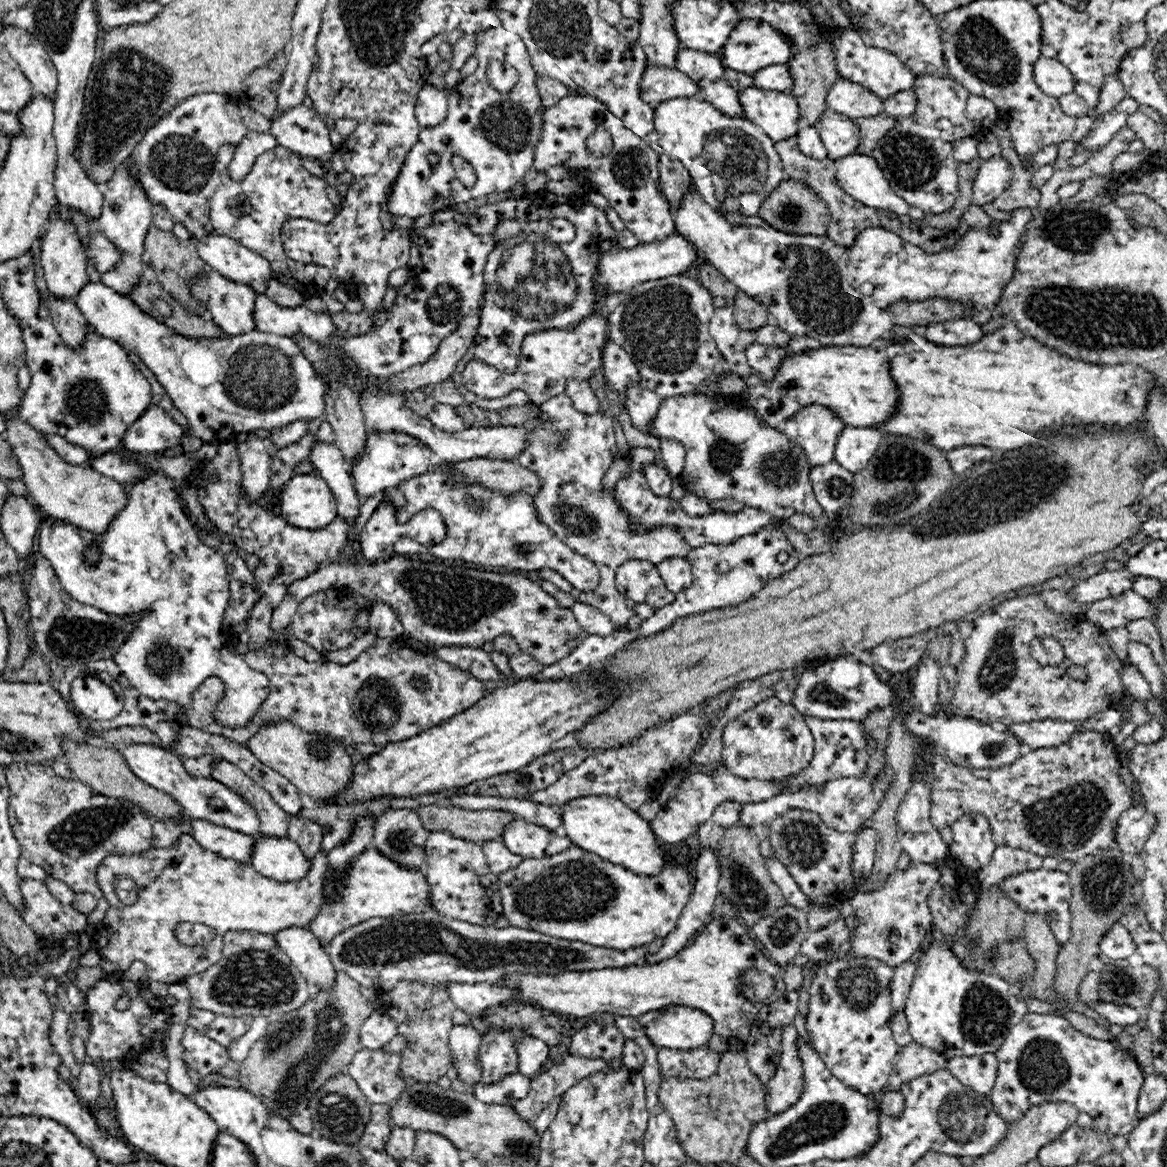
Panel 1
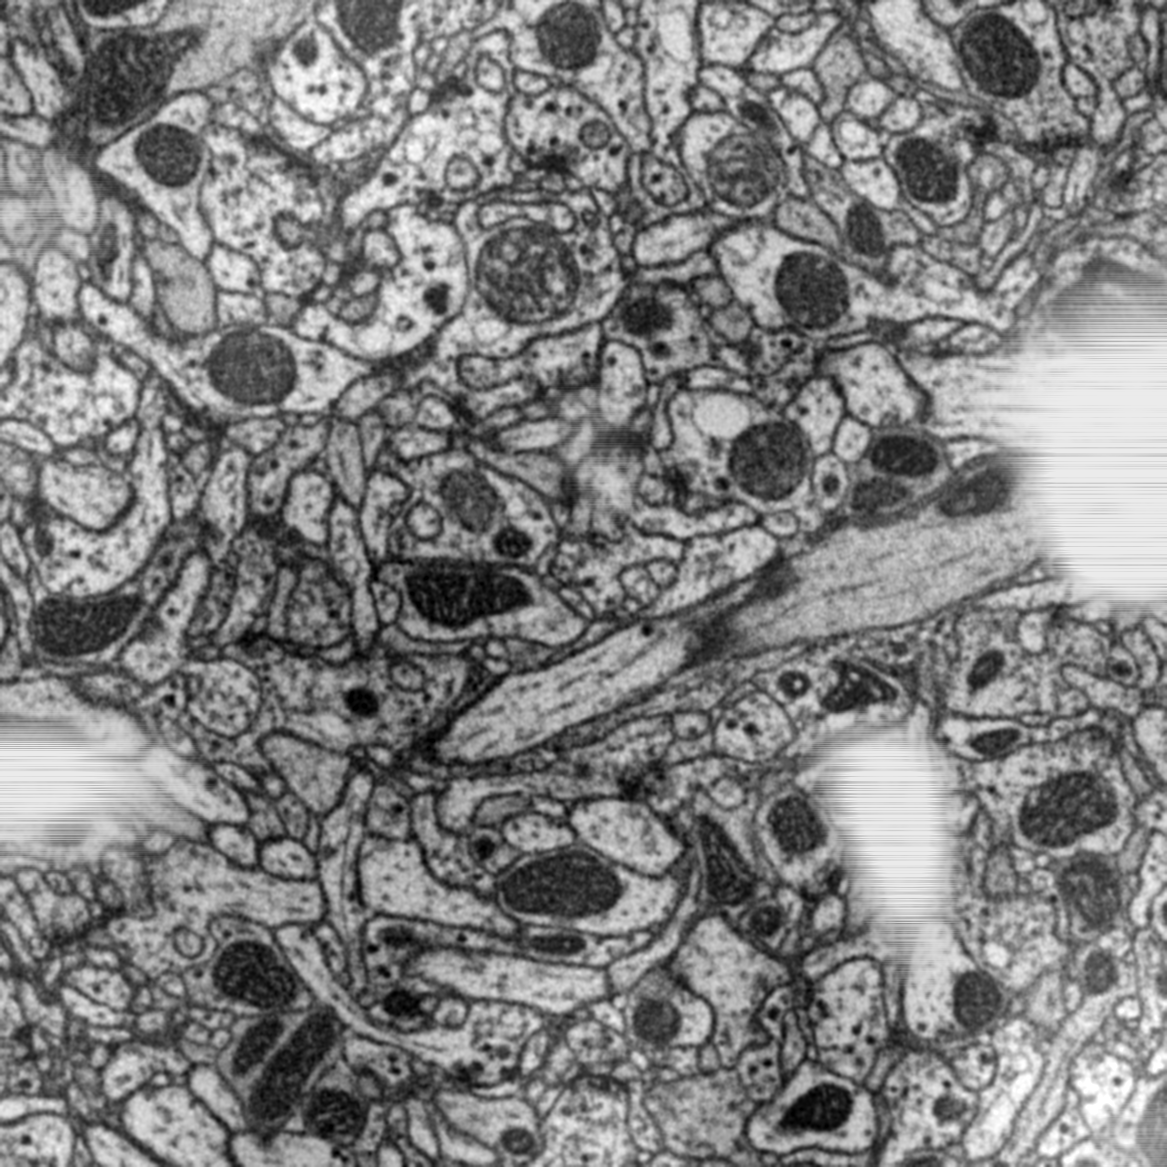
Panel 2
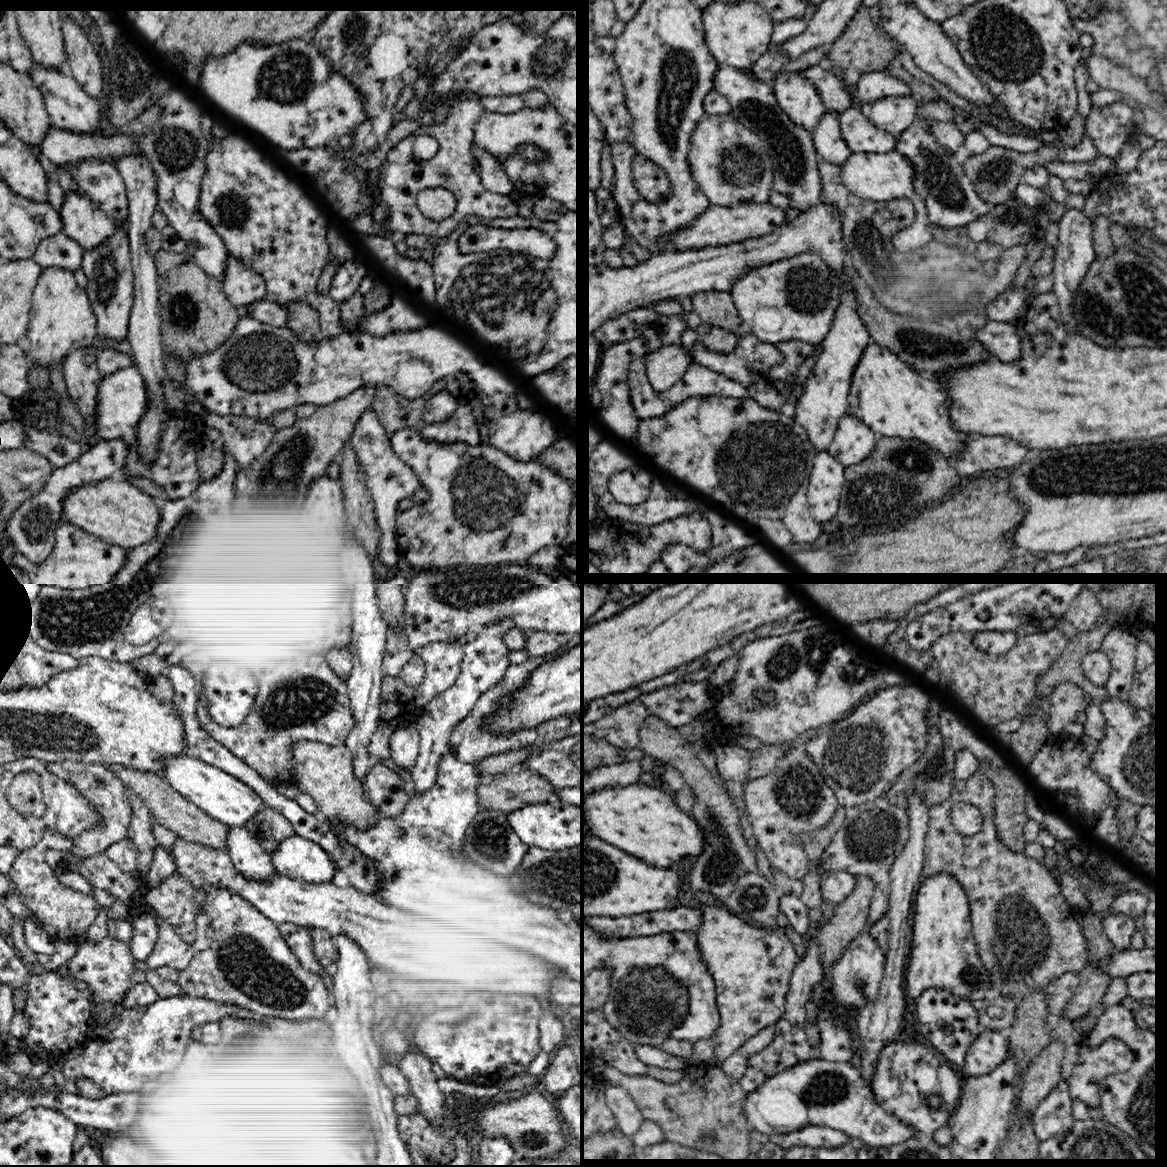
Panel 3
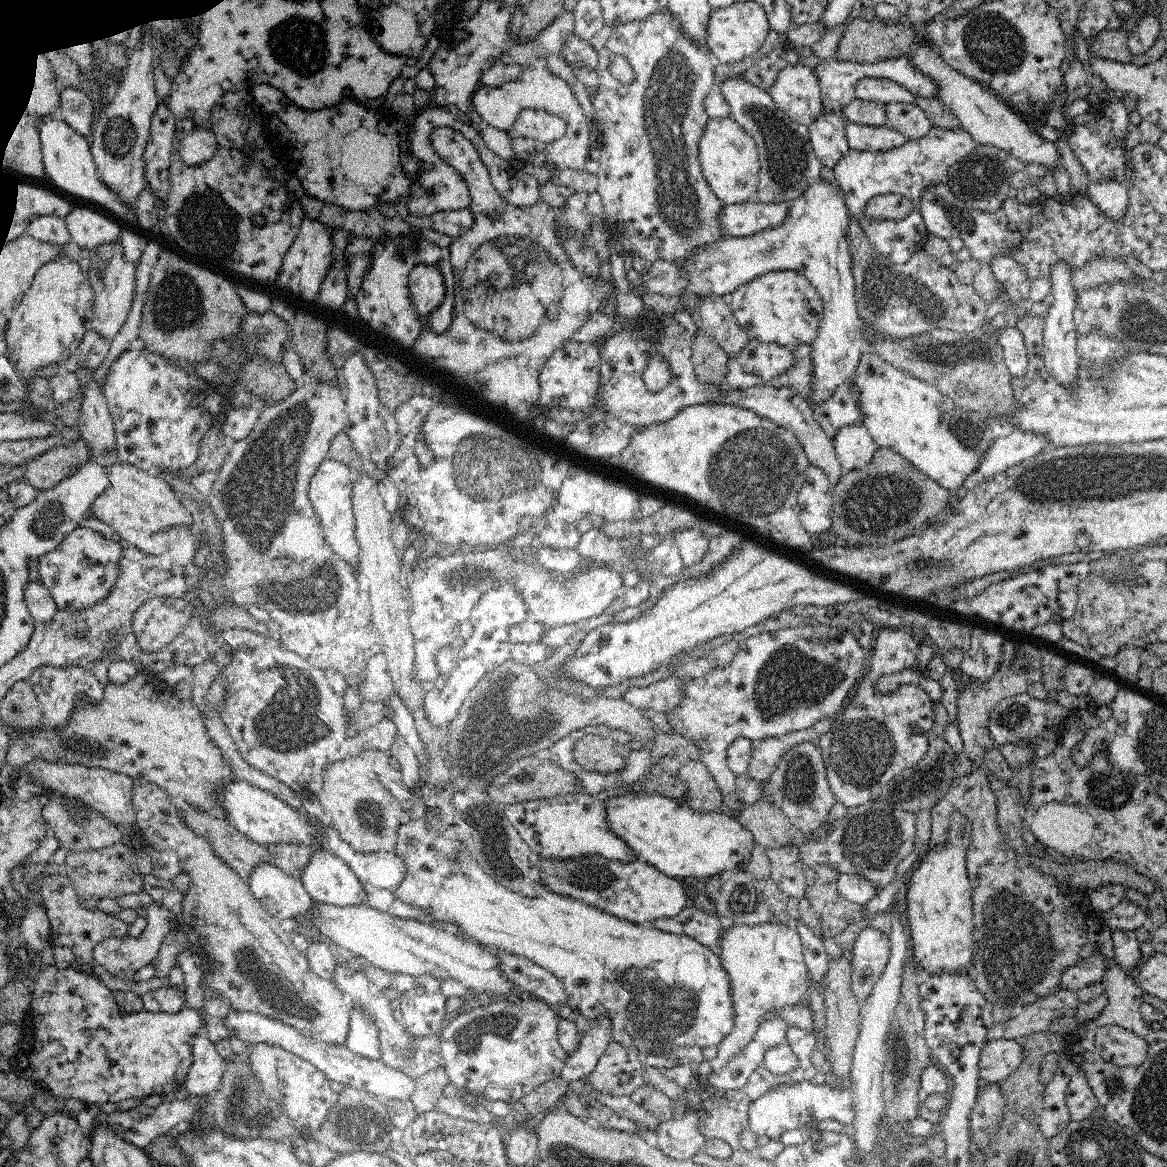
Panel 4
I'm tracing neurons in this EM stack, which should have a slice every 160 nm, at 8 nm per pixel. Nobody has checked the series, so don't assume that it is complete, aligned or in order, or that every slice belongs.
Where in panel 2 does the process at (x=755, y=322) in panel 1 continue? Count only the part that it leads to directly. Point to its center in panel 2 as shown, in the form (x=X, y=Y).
(x=735, y=323)

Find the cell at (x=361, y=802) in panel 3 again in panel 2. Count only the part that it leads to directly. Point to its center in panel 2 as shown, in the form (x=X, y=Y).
(x=317, y=776)

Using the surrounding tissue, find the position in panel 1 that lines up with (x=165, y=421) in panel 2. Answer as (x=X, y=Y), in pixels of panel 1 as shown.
(x=175, y=428)

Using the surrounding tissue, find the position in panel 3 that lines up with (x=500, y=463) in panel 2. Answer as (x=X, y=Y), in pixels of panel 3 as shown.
(x=508, y=455)

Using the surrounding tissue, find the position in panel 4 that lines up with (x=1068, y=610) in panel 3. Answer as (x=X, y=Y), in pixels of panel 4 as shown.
(x=1076, y=612)

